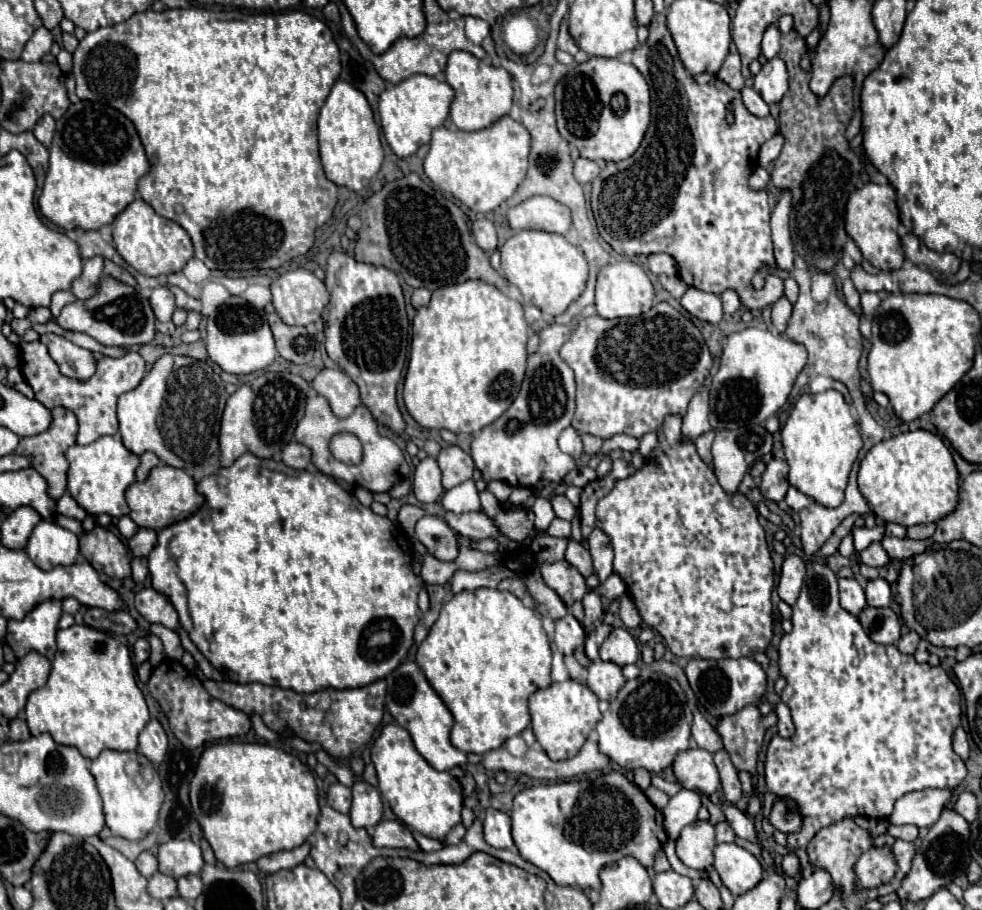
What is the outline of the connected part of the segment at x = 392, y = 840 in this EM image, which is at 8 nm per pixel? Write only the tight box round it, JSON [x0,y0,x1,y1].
[372,820,418,850]

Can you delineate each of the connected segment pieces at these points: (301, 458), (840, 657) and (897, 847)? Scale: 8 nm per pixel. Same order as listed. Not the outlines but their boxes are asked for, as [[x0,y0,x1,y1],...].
[[282,442,310,470],[764,562,966,852],[892,840,916,871]]

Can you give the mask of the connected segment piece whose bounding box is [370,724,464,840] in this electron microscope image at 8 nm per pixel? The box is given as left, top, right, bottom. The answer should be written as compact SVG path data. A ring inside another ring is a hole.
M386 724L370 750L372 764L376 766L378 790L390 804L392 812L416 832L442 840L458 822L462 810L462 786L450 772L434 770L414 748L408 730L398 724Z

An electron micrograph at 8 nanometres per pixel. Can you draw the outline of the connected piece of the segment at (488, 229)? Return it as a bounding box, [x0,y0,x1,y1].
[472,218,498,252]

